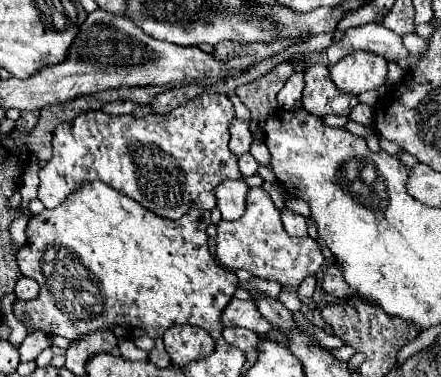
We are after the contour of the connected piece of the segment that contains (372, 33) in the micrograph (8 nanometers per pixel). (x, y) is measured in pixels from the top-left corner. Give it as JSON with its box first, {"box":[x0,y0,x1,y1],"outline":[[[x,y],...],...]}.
{"box":[287,23,409,71],"outline":[[[369,23],[369,25],[347,29],[345,35],[339,41],[333,41],[333,45],[329,49],[301,53],[301,55],[295,55],[293,59],[289,59],[287,63],[291,63],[291,65],[299,63],[303,67],[303,71],[317,63],[331,67],[353,51],[369,51],[373,55],[385,57],[387,61],[405,59],[409,55],[397,33],[383,27],[381,23]]]}

